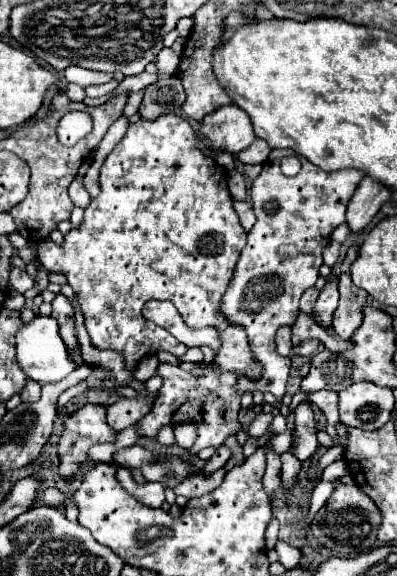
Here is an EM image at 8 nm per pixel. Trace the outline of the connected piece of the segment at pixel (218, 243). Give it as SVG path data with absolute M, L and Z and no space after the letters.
M160 115L154 121L140 119L130 125L124 139L100 167L100 195L86 207L84 223L64 237L62 247L52 239L44 239L38 247L38 259L48 271L66 275L68 285L78 293L92 345L122 353L126 371L134 373L140 359L158 351L170 351L174 355L188 351L164 327L142 317L146 301L166 299L174 303L190 329L212 325L220 331L222 349L216 355L216 365L222 371L240 371L250 379L258 379L260 365L252 359L244 327L230 323L220 311L222 297L246 245L246 231L232 205L226 169L212 159L208 149L200 149L198 143L200 137L194 127L180 115Z

